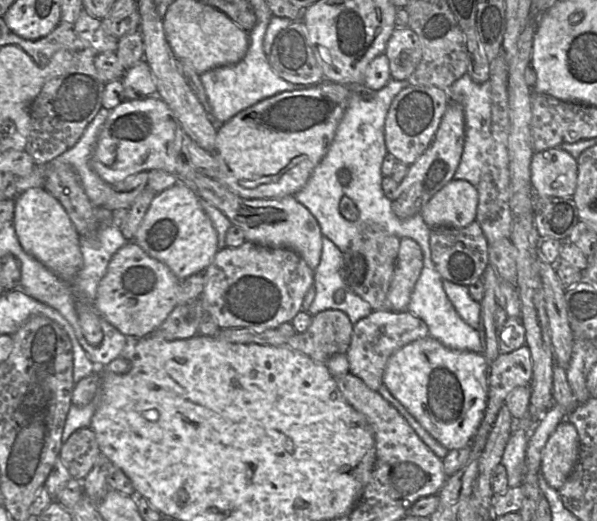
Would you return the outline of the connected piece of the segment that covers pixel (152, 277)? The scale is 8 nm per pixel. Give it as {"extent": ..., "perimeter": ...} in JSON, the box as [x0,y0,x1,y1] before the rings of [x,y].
{"extent":[94,242,181,338],"perimeter":[[[128,242],[111,258],[106,274],[99,282],[94,306],[101,317],[116,327],[128,338],[143,338],[153,333],[178,305],[181,281],[170,268],[149,256],[136,242]]]}

